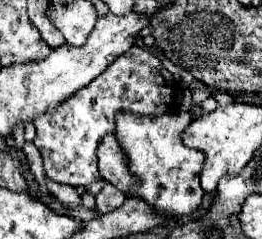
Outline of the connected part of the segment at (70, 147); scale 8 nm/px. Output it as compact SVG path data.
M132 47L130 51L122 53L94 81L64 99L56 109L34 119L34 145L44 159L48 179L72 187L86 187L94 181L100 181L96 147L102 135L114 133L114 115L118 111L136 111L138 115L164 115L166 111L174 109L174 93L174 77L150 51Z

